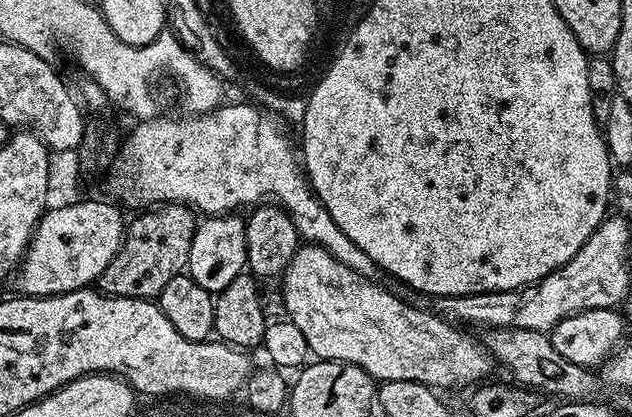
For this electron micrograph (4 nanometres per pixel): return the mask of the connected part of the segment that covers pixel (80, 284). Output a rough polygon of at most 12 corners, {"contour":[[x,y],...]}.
{"contour":[[108,202],[49,209],[20,260],[21,295],[91,287],[126,218]]}

